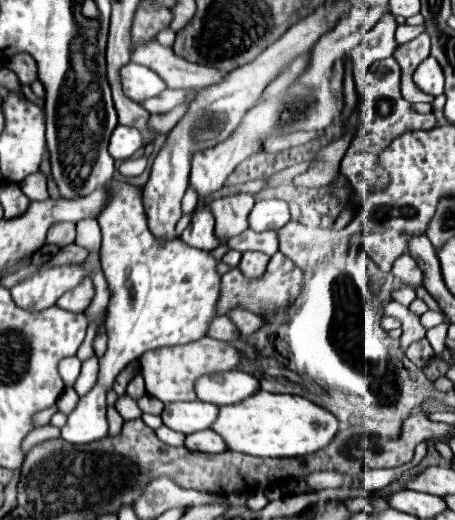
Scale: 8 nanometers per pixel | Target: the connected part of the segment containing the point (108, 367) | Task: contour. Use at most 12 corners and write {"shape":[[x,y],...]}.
{"shape":[[115,178],[97,220],[111,292],[97,384],[61,430],[109,432],[105,392],[143,352],[203,338],[221,276],[205,250],[155,240]]}

